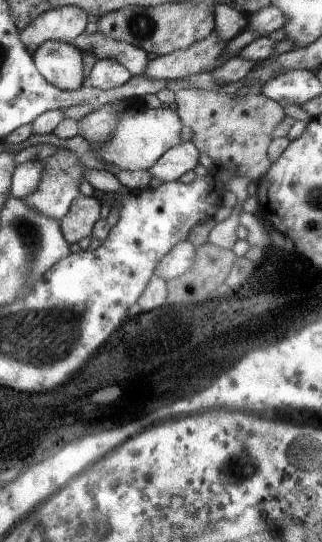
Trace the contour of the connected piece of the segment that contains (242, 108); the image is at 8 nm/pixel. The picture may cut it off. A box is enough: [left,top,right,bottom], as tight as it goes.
[175,89,284,181]

